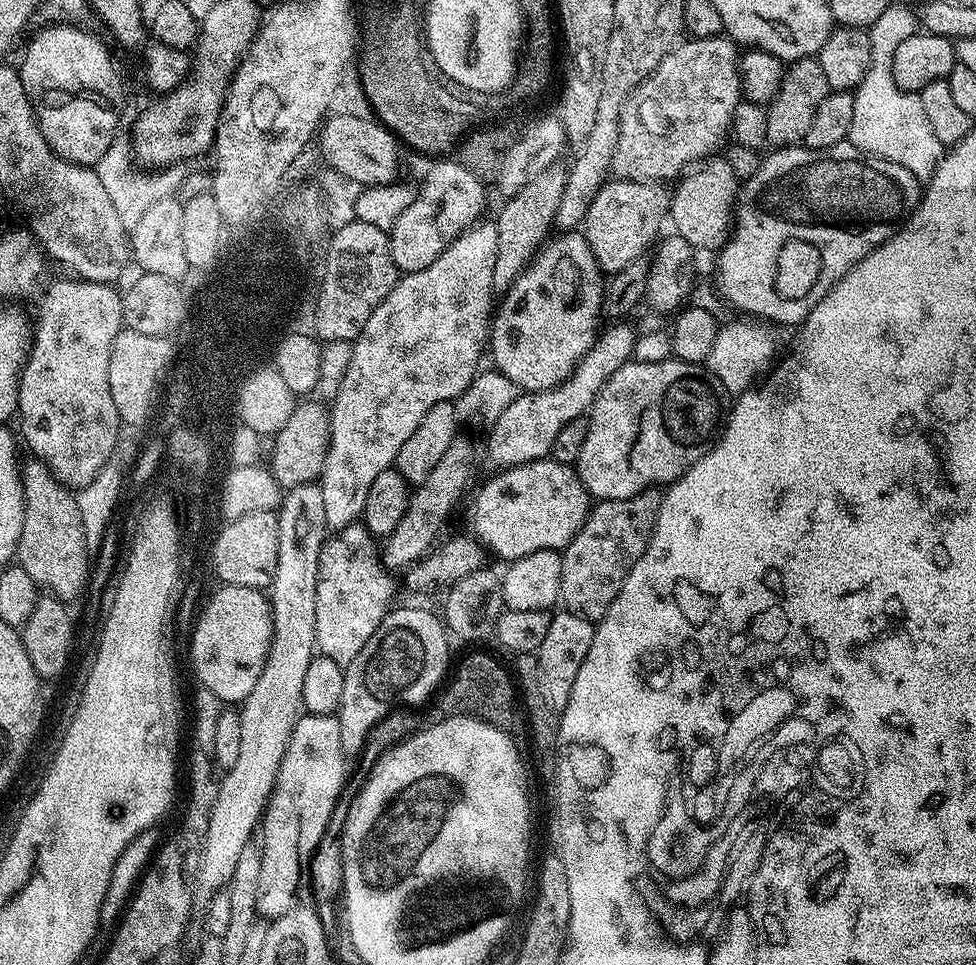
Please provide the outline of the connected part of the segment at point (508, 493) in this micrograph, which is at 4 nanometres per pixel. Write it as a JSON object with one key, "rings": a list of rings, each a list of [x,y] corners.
{"rings":[[[545,458],[497,473],[471,493],[472,505],[468,508],[471,535],[489,553],[511,562],[538,550],[563,550],[582,530],[590,511],[590,497],[573,465]]]}

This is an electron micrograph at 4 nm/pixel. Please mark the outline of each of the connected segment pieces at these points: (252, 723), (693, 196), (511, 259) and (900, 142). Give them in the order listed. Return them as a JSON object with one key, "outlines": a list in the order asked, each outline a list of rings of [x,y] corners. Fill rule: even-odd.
{"outlines":[[[[313,482],[294,486],[283,493],[278,515],[278,570],[274,570],[270,603],[272,605],[272,641],[268,647],[268,657],[262,666],[262,674],[258,674],[258,682],[254,682],[254,690],[239,705],[242,718],[242,743],[238,745],[238,758],[234,766],[230,766],[219,777],[218,798],[215,799],[213,813],[210,814],[208,829],[204,835],[204,846],[200,854],[200,869],[196,880],[199,891],[211,894],[229,887],[234,870],[237,869],[238,858],[243,847],[253,843],[258,825],[264,816],[268,801],[272,799],[273,789],[280,778],[280,767],[284,755],[292,741],[292,731],[302,715],[303,683],[306,670],[317,651],[316,647],[316,583],[320,569],[320,555],[326,547],[324,535],[330,532],[326,522],[326,510],[322,503],[322,490],[319,483]]],[[[724,158],[716,159],[705,159],[699,166],[693,167],[675,185],[676,193],[673,191],[670,196],[670,224],[676,227],[673,228],[675,235],[686,238],[686,242],[690,242],[694,250],[723,248],[725,240],[730,235],[730,225],[734,220],[738,179],[730,162]]],[[[553,166],[530,178],[526,186],[518,190],[518,194],[503,201],[500,213],[494,217],[498,230],[498,254],[494,268],[494,289],[497,293],[507,292],[510,285],[524,273],[525,266],[535,256],[540,245],[549,239],[556,223],[558,205],[562,203],[562,190],[566,190],[567,185],[567,171],[560,169],[560,166]]],[[[891,2],[882,11],[878,19],[867,29],[870,38],[870,70],[866,78],[854,89],[854,122],[850,126],[848,140],[860,152],[868,156],[877,156],[879,160],[894,162],[906,166],[914,178],[926,182],[940,165],[940,157],[946,147],[934,134],[927,114],[922,110],[919,95],[903,92],[894,82],[892,59],[894,50],[898,50],[903,40],[918,31],[918,16],[904,4]]]]}

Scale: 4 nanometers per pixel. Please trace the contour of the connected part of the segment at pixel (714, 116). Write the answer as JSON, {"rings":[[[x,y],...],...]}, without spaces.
{"rings":[[[724,34],[701,40],[688,38],[668,52],[648,78],[632,91],[620,114],[616,156],[612,159],[615,175],[622,180],[643,184],[675,181],[689,166],[711,157],[715,153],[712,151],[723,142],[724,135],[729,135],[732,115],[742,99],[737,59],[737,45]]]}

